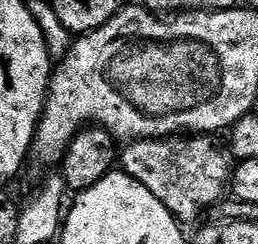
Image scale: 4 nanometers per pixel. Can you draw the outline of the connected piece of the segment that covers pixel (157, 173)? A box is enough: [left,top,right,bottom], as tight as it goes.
[118,136,234,223]

